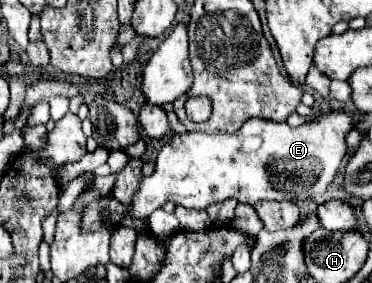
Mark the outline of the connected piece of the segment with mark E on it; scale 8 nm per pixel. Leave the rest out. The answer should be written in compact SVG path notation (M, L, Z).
M327 113L319 121L313 121L309 125L301 127L291 127L289 123L279 123L279 121L269 121L269 119L247 119L243 127L233 133L183 133L183 135L173 135L163 143L163 147L157 153L155 159L155 171L151 177L145 177L137 191L135 199L131 199L131 205L119 203L115 197L101 197L93 201L91 205L85 207L81 227L83 231L97 231L103 227L103 223L111 223L111 227L121 225L123 219L147 219L155 209L159 209L163 203L171 201L189 209L207 209L207 205L235 197L239 203L253 205L257 201L299 201L299 199L309 199L319 193L323 193L329 183L333 181L335 173L339 171L341 159L345 155L345 133L351 129L351 117L345 113Z

